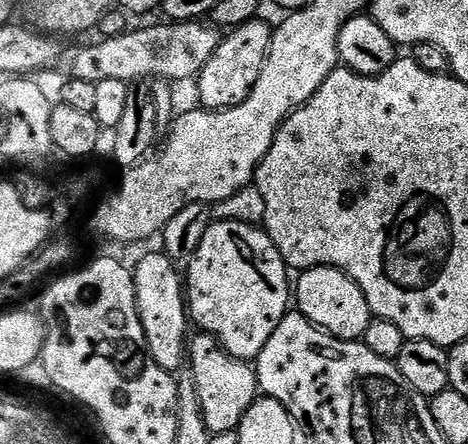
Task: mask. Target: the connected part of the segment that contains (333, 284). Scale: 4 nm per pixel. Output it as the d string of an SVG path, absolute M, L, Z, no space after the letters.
M316 266L300 271L295 278L295 306L304 318L319 329L344 342L356 342L364 339L373 314L367 304L367 296L341 271L333 266Z

